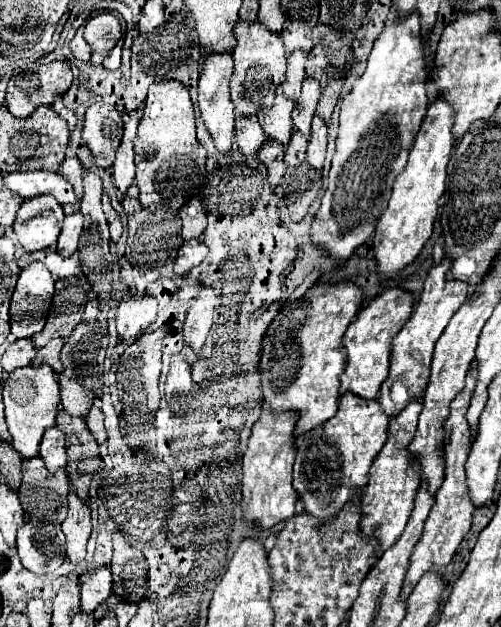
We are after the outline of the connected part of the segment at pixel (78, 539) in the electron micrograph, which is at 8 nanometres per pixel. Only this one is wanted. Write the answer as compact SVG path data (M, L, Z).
M69 493L69 515L61 529L67 537L67 559L73 565L83 565L85 545L91 533L91 511L79 501L75 493Z

